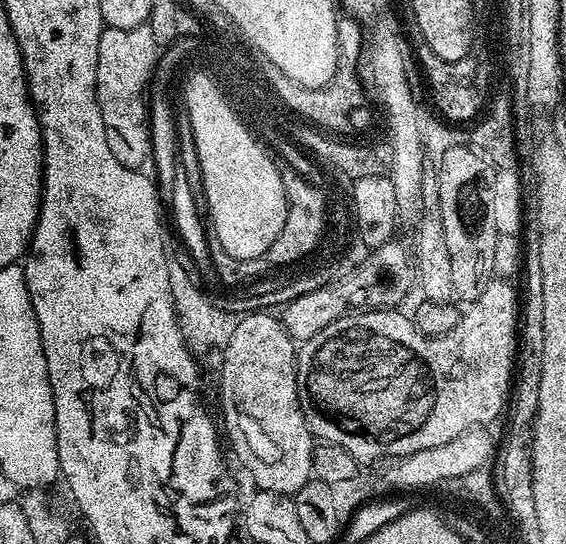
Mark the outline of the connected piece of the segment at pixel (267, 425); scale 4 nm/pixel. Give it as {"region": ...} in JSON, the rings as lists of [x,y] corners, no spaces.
{"region":[[[268,311],[250,312],[238,320],[241,321],[232,325],[221,356],[221,412],[225,415],[225,428],[238,462],[249,471],[256,487],[263,492],[293,496],[313,475],[315,443],[297,393],[297,348],[280,319]]]}

